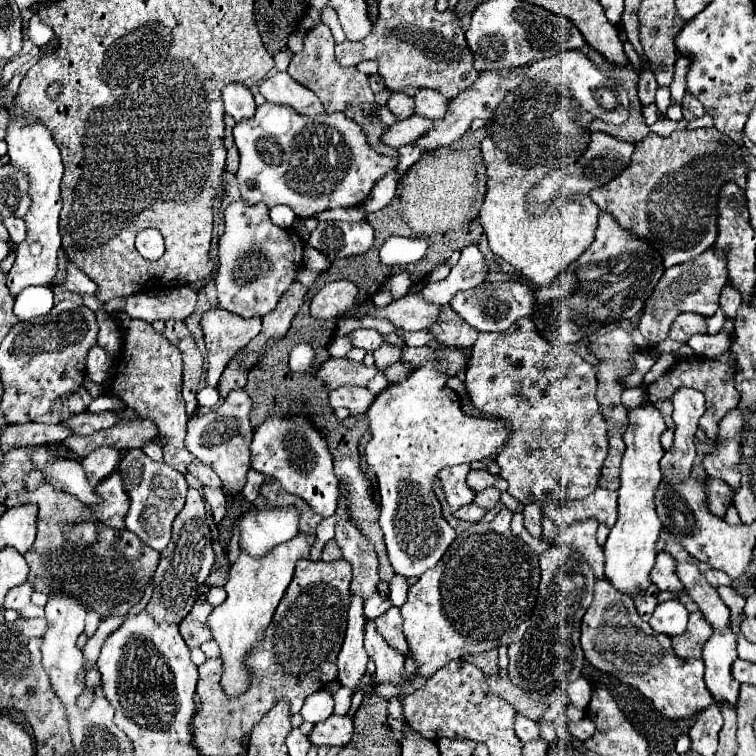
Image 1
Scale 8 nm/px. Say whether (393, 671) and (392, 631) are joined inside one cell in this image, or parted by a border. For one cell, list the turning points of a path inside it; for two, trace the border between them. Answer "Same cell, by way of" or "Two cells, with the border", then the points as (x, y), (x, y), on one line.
Two cells, with the border (374, 620), (379, 635), (383, 636), (389, 647), (396, 649), (399, 653), (406, 656)

